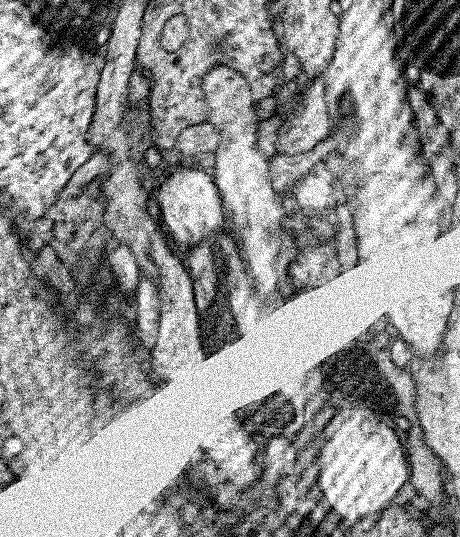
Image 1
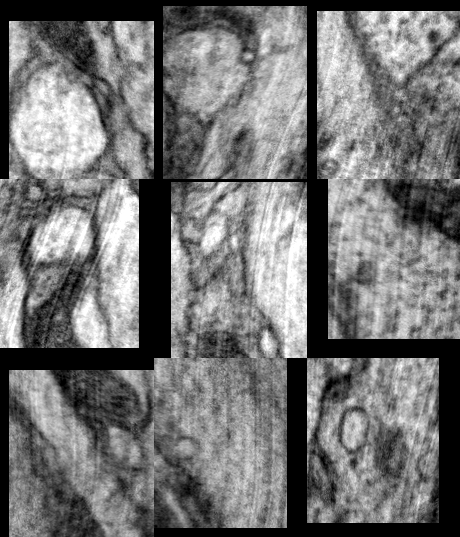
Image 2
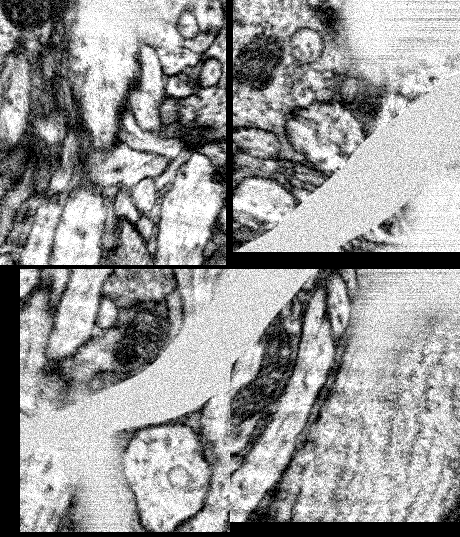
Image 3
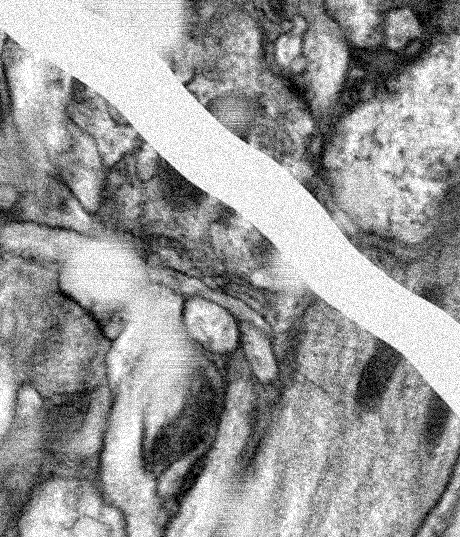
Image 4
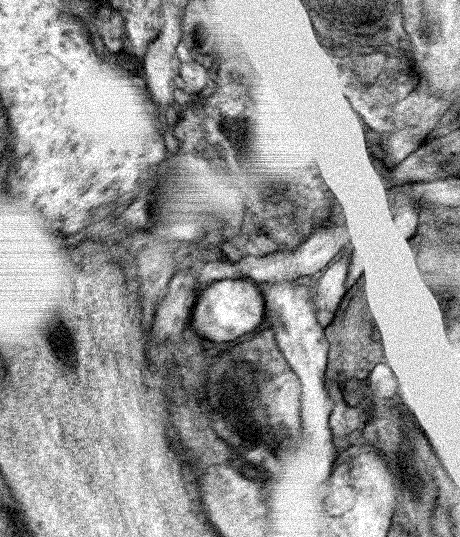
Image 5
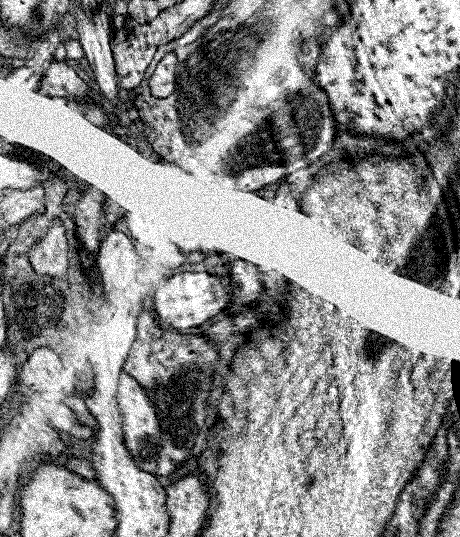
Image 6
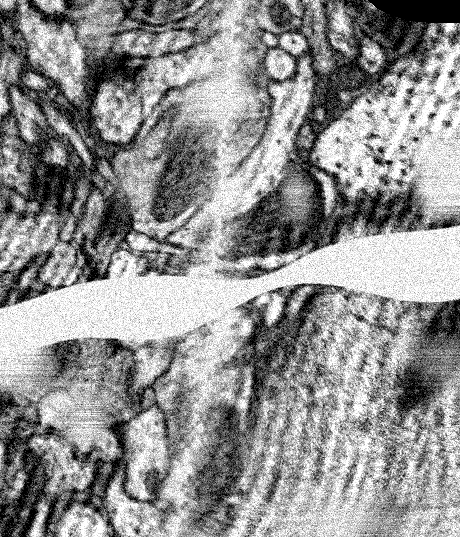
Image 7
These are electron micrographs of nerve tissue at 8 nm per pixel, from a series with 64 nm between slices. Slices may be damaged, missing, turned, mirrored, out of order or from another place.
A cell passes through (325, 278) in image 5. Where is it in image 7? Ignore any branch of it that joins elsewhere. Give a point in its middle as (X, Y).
(124, 269)

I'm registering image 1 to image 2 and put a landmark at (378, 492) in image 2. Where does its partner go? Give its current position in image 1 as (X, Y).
(207, 83)

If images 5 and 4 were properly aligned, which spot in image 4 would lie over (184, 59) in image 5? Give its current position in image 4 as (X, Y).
(297, 34)

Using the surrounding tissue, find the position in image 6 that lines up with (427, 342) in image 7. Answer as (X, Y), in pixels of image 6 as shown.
(445, 194)

